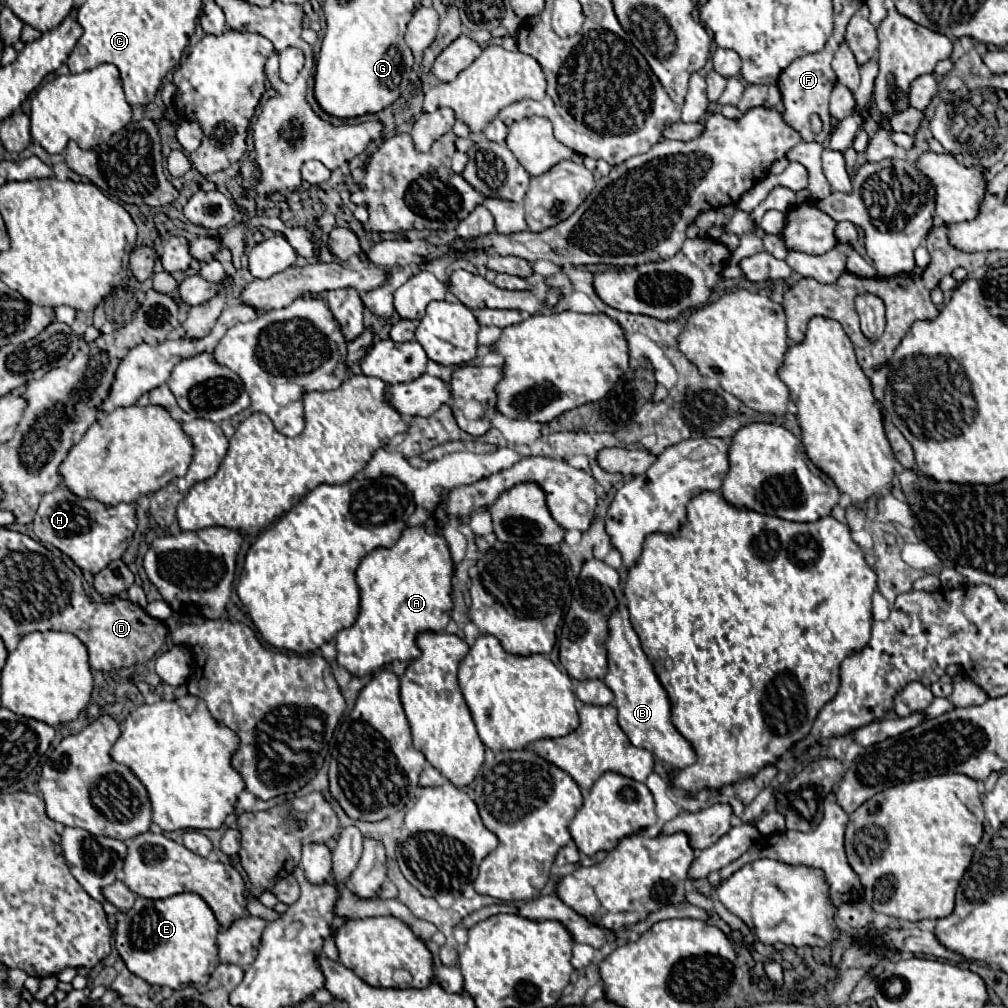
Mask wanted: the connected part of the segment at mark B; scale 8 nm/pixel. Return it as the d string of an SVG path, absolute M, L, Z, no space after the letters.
M621 603L609 619L609 639L605 647L609 653L609 673L605 677L605 683L615 693L619 725L627 733L629 741L635 747L651 751L667 769L683 769L687 765L693 765L697 755L691 743L671 723L671 705L667 691L659 683L651 661L641 649L639 637L629 623L629 613L625 603Z

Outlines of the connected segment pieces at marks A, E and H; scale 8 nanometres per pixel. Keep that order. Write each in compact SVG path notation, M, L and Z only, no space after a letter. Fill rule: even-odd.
M407 527L399 541L385 549L379 547L371 551L357 567L357 585L359 585L359 615L357 621L337 635L337 663L345 667L349 673L363 677L387 663L393 661L411 661L421 655L415 639L423 631L443 631L451 619L451 579L455 565L451 561L451 553L447 541L441 533L427 533L425 527Z
M187 891L157 901L137 897L135 905L117 921L115 945L131 973L155 987L181 989L209 981L219 963L217 933L219 923L211 907L197 893Z
M59 485L51 493L47 493L37 509L33 519L33 533L43 543L51 543L61 553L69 555L73 563L91 575L99 573L111 561L121 559L127 545L133 539L137 529L135 509L127 503L119 503L117 507L105 507L93 499L79 499L69 489Z

